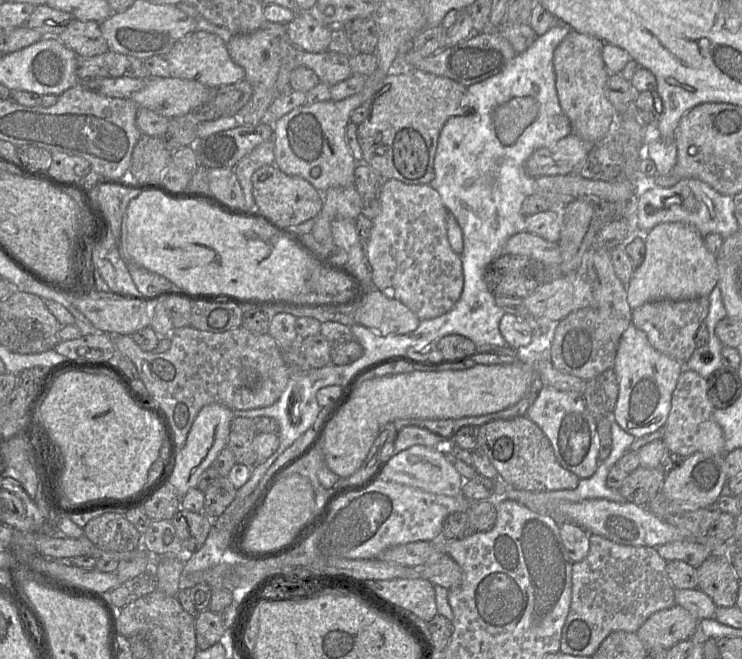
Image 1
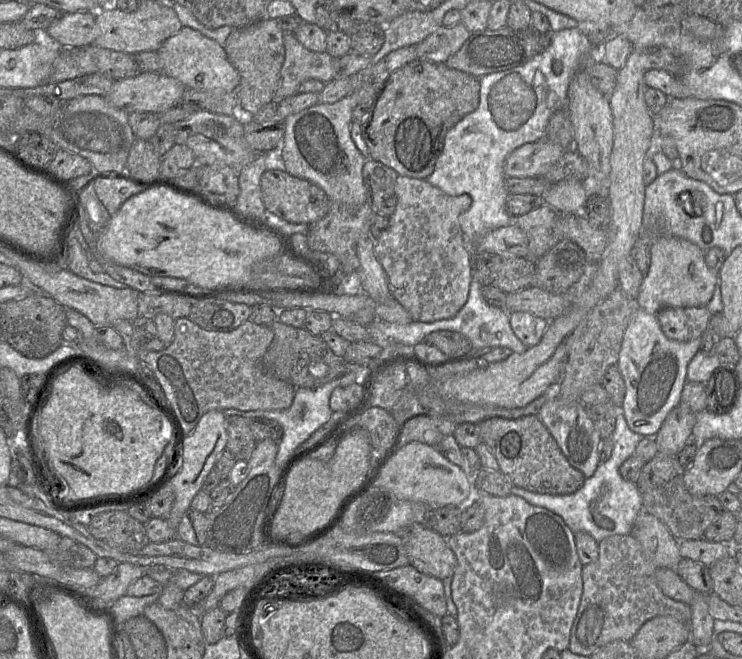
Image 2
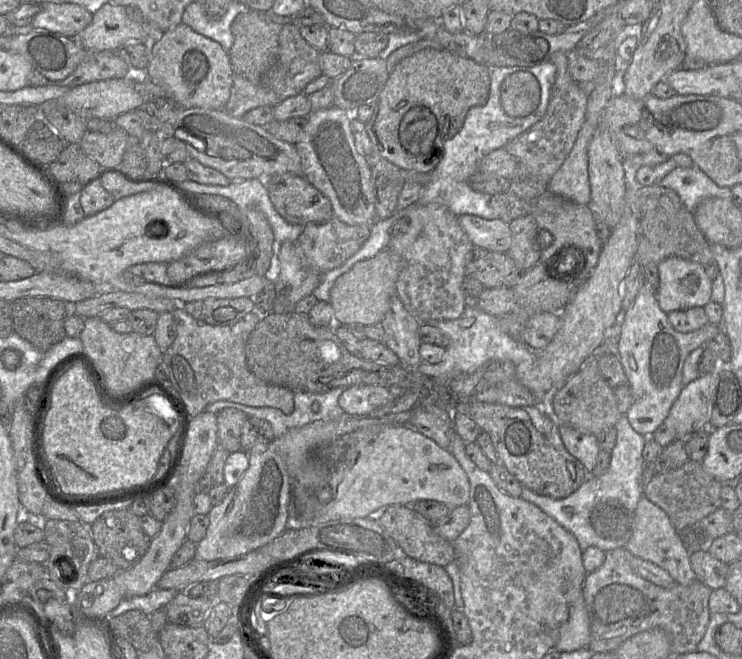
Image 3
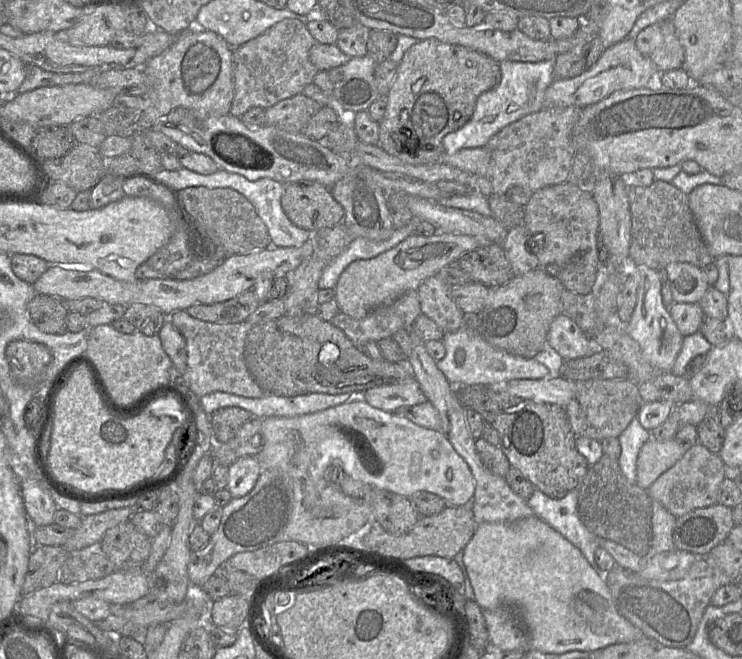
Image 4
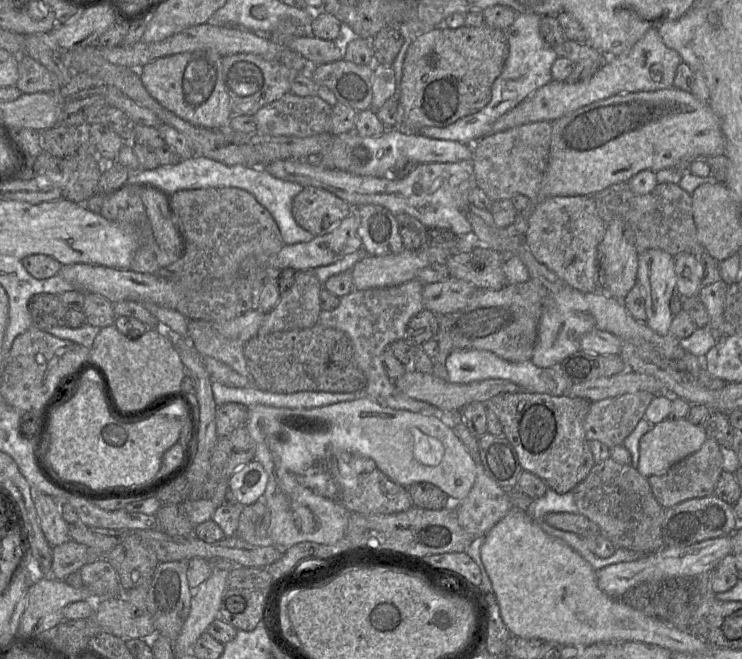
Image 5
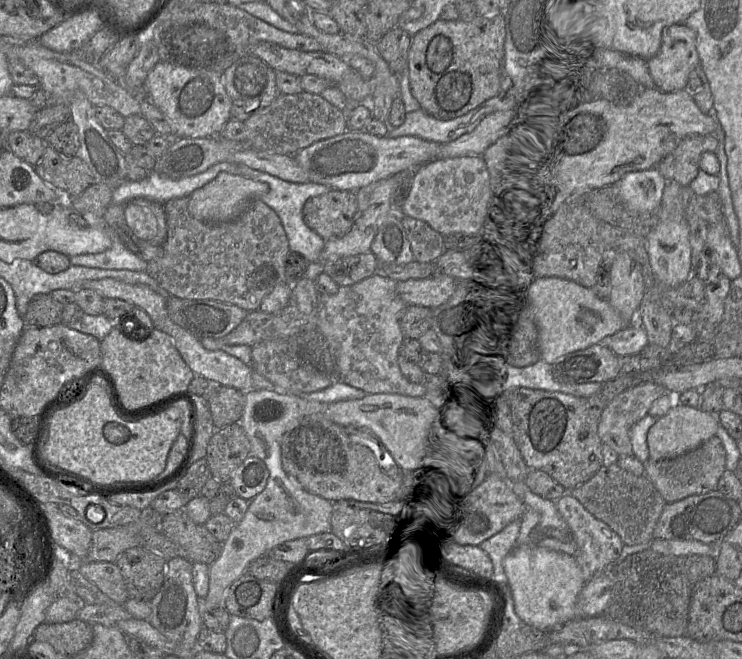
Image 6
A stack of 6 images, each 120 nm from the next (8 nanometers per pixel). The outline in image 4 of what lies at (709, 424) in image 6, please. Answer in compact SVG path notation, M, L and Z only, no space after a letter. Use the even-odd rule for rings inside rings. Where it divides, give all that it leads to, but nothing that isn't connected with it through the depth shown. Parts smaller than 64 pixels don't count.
M650 438L641 448L637 459L637 484L640 488L648 490L649 487L668 469L674 466L688 449L675 439L660 442Z

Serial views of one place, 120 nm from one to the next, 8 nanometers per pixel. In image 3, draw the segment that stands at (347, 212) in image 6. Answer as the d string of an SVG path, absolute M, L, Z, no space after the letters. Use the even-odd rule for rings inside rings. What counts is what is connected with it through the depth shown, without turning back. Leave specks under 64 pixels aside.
M284 173L263 180L274 208L289 223L306 226L334 217L331 201L304 176Z

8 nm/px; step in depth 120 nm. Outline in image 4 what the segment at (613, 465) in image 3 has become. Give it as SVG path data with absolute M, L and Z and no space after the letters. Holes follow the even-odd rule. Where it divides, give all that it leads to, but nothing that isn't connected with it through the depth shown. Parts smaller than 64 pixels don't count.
M634 418L629 426L618 437L621 454L618 458L619 467L630 483L637 483L637 459L642 446L651 438L638 418ZM535 489L527 500L534 514L549 524L577 549L589 564L596 568L594 554L600 547L598 536L583 523L578 512L578 489L573 489L561 499L553 499Z

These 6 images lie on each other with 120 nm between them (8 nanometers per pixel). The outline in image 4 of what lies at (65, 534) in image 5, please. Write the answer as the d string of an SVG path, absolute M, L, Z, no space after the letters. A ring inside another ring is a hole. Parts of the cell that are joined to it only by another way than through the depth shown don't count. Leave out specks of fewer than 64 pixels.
M22 477L21 495L26 514L34 525L39 527L54 523L58 508L40 477Z

